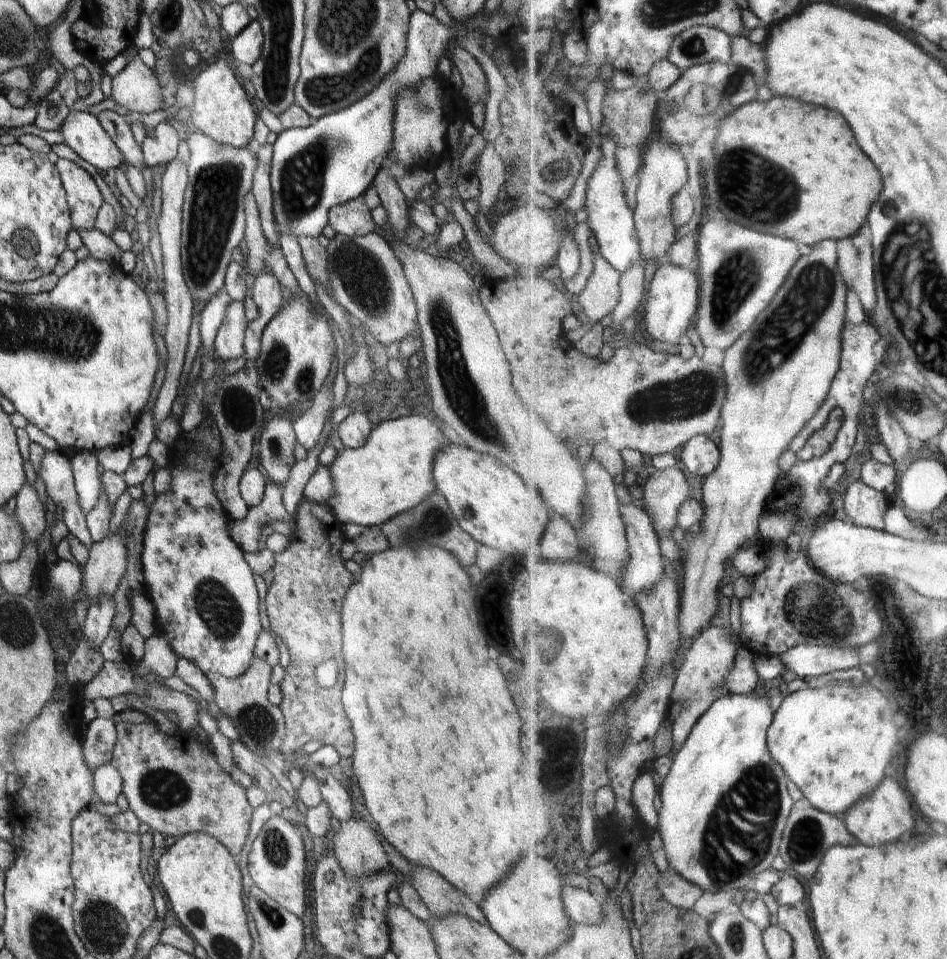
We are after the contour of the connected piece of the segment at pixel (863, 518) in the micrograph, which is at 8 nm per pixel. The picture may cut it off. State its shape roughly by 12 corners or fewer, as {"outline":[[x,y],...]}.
{"outline":[[860,479],[844,498],[851,522],[884,531],[890,498]]}

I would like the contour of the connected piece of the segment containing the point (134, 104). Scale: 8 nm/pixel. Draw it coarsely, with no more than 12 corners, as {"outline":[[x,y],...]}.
{"outline":[[139,56],[112,80],[130,112],[162,109],[163,91]]}

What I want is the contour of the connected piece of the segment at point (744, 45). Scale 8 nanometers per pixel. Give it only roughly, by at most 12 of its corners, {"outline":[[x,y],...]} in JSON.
{"outline":[[734,36],[734,62],[768,82],[766,45]]}

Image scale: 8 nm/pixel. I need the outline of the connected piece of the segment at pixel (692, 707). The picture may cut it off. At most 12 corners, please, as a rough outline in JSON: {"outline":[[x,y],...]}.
{"outline":[[711,626],[686,650],[670,704],[674,753],[728,692],[739,646]]}

